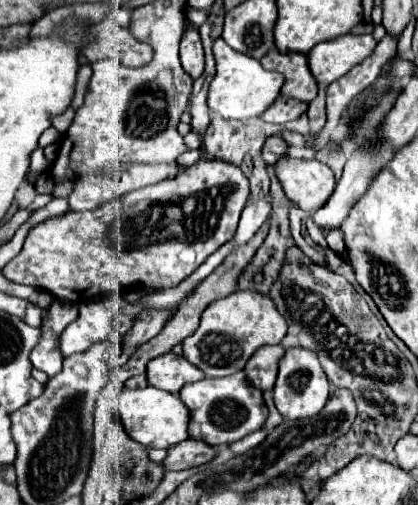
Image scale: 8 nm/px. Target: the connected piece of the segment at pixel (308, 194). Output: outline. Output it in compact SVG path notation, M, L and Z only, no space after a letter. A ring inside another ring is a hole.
M290 156L278 162L278 180L286 196L306 212L320 210L336 188L336 178L326 164Z

